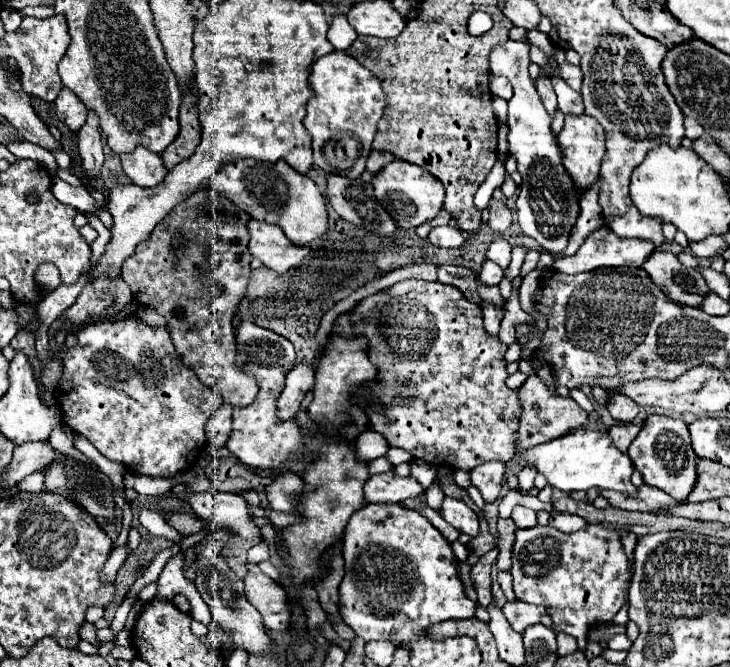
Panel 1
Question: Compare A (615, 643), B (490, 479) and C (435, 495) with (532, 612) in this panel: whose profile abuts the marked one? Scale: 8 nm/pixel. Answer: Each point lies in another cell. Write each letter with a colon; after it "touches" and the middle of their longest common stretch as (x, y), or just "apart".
A: apart
B: apart
C: apart

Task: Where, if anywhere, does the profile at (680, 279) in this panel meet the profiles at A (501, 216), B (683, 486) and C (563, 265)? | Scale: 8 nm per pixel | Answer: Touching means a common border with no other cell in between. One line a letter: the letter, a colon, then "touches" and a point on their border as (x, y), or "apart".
A: apart
B: apart
C: touches (646, 257)

